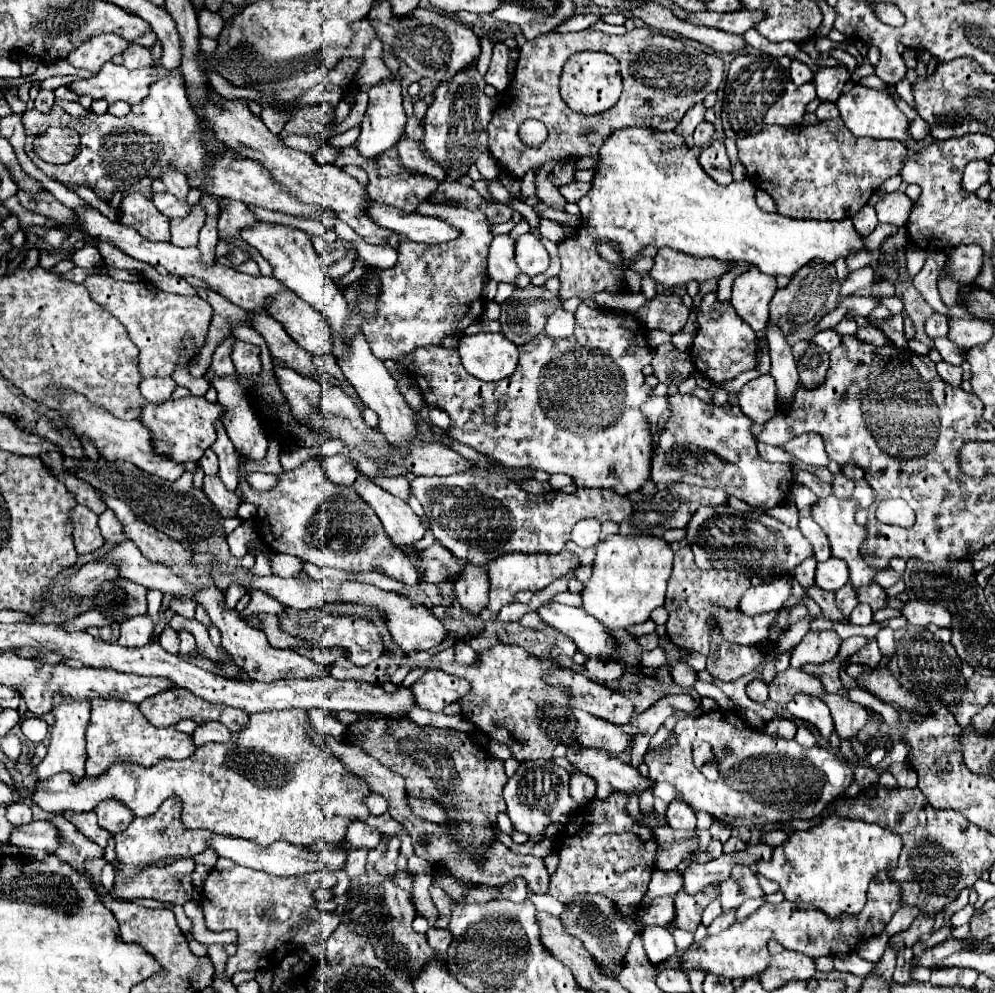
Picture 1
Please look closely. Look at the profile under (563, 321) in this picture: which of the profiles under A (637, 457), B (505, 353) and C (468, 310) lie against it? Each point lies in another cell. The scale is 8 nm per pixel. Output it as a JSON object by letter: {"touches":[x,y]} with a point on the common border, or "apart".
{"A":{"touches":[572,330]},"B":"apart","C":"apart"}

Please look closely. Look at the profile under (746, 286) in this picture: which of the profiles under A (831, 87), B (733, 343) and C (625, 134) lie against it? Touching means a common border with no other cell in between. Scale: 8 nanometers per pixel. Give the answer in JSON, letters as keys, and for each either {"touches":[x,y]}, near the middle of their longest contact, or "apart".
{"A":"apart","B":{"touches":[744,320]},"C":{"touches":[763,272]}}

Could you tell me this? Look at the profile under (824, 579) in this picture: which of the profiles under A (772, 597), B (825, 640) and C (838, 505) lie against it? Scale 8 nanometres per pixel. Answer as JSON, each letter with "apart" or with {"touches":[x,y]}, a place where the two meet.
{"A":"apart","B":"apart","C":{"touches":[845,563]}}

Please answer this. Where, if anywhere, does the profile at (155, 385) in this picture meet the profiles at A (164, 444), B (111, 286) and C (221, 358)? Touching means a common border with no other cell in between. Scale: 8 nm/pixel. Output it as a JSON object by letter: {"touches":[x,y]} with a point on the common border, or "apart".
{"A":{"touches":[157,403]},"B":{"touches":[157,376]},"C":"apart"}

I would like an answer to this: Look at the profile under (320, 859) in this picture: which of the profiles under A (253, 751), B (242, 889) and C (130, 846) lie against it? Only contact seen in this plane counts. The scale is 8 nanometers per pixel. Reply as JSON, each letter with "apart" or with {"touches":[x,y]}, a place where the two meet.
{"A":{"touches":[255,841]},"B":{"touches":[255,868]},"C":{"touches":[207,840]}}

